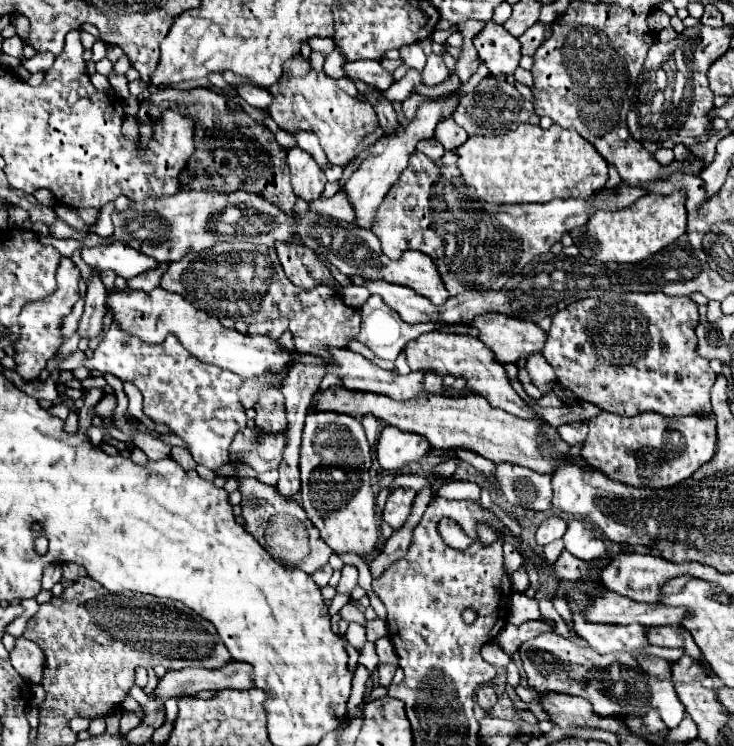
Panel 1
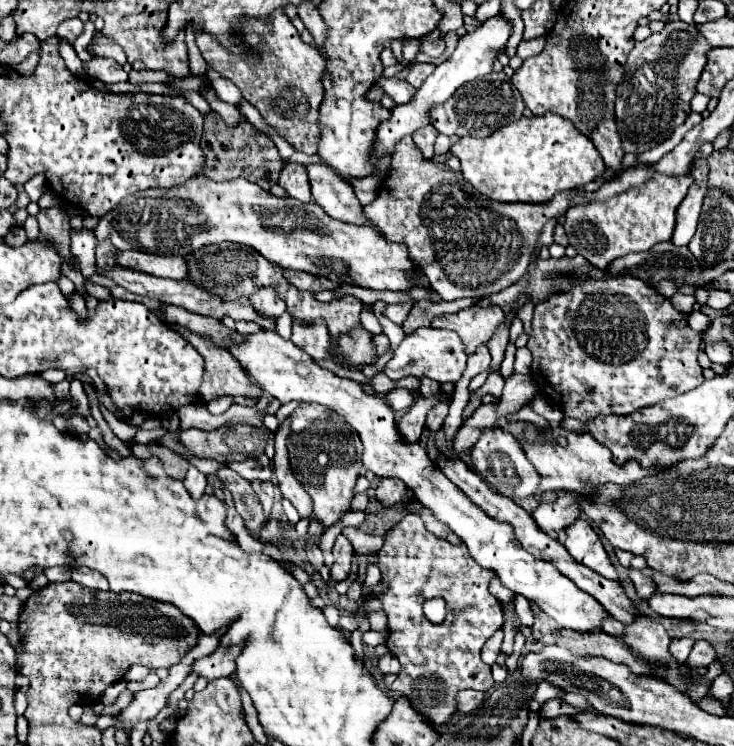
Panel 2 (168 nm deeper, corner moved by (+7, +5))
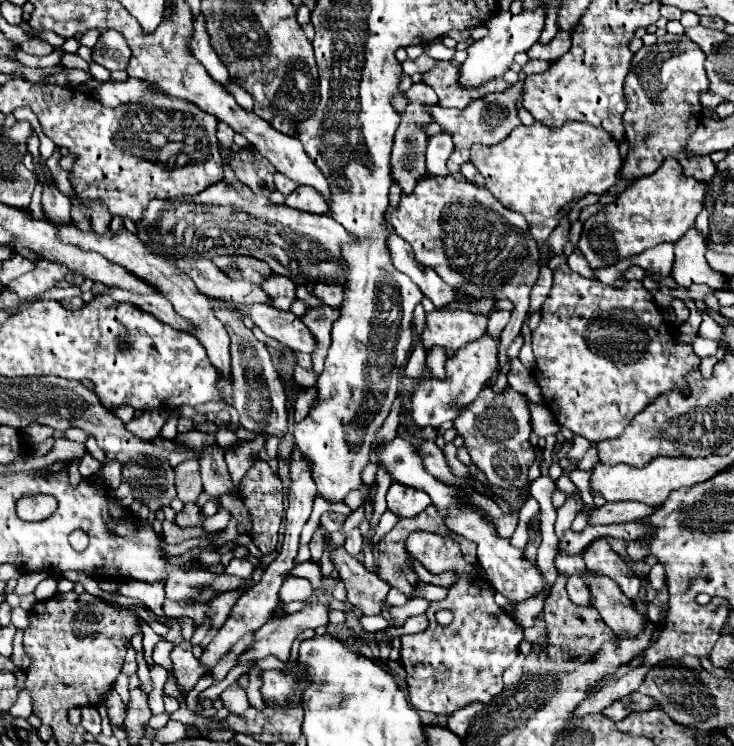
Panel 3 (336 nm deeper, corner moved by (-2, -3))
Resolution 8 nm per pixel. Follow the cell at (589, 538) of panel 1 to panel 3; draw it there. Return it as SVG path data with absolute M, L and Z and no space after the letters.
M600 538L600 542L592 542L592 546L584 550L582 558L588 570L592 570L594 574L604 574L606 578L612 578L628 598L634 598L638 594L640 580L632 574L626 562L620 560L620 556L608 546L604 538Z

